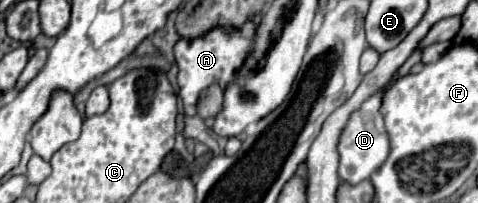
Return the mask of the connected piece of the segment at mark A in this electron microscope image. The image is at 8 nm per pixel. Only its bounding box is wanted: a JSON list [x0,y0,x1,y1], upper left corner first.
[174,23,256,115]

